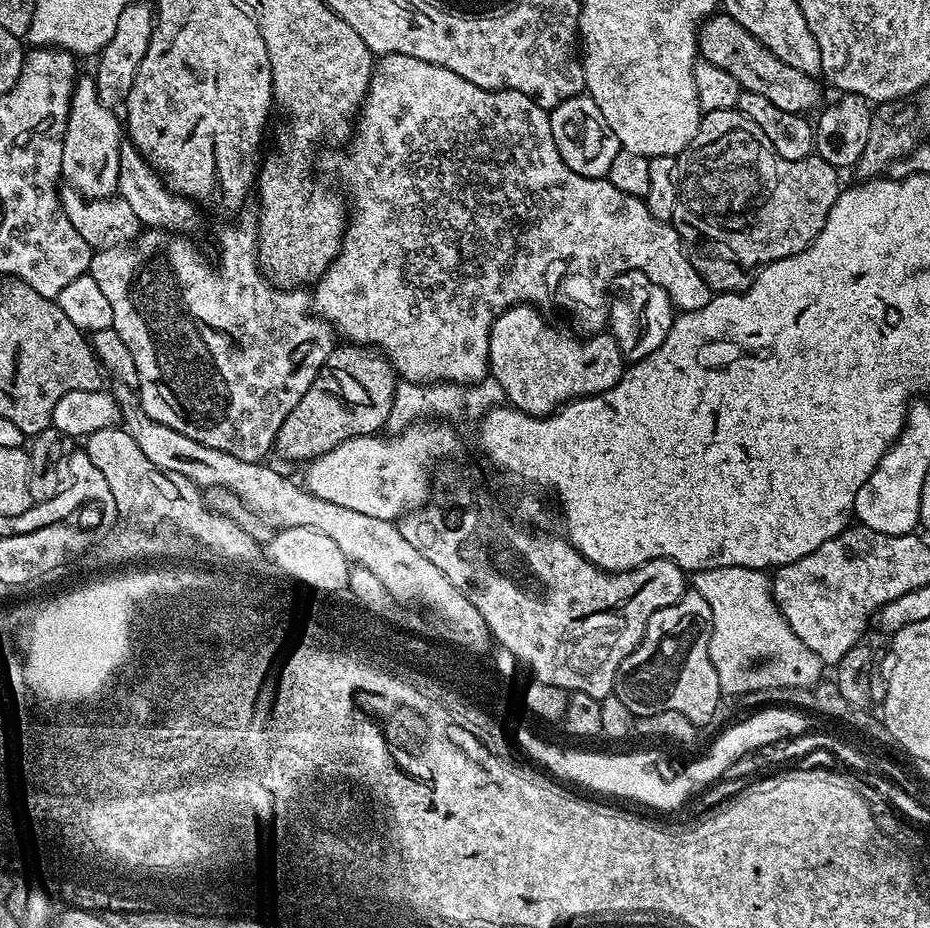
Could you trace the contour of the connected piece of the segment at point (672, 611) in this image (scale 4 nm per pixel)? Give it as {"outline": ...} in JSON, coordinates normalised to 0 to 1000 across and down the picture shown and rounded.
{"outline":[[[747,636],[737,637],[735,642],[729,644],[729,649],[703,661],[688,694],[671,710],[669,718],[665,718],[660,747],[669,754],[673,765],[677,765],[681,773],[725,765],[742,774],[742,778],[749,782],[763,779],[769,774],[776,753],[772,722],[768,722],[768,713],[763,713],[765,682],[763,649],[759,649],[759,644],[755,644],[755,640],[751,640]]]}

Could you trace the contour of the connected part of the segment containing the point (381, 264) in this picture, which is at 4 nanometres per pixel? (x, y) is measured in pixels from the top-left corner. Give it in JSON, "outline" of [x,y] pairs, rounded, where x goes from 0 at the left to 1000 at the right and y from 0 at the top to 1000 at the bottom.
{"outline":[[[437,58],[409,60],[400,75],[398,93],[391,102],[385,126],[385,141],[377,148],[377,155],[378,164],[361,172],[361,185],[366,189],[365,202],[376,217],[376,236],[370,248],[370,260],[365,274],[344,301],[339,303],[340,320],[337,321],[334,331],[339,339],[356,349],[365,361],[367,358],[371,367],[412,379],[426,398],[430,409],[451,414],[476,412],[512,416],[516,405],[524,406],[527,401],[525,378],[529,348],[545,332],[552,332],[555,328],[585,330],[589,319],[595,319],[598,323],[616,328],[624,336],[641,336],[649,323],[649,314],[670,293],[695,295],[699,304],[712,308],[712,313],[720,317],[724,333],[731,336],[755,334],[755,330],[759,330],[759,325],[767,321],[766,311],[744,286],[741,268],[722,240],[703,235],[689,212],[665,205],[665,200],[660,200],[652,192],[627,190],[613,183],[609,175],[604,175],[600,157],[596,157],[589,121],[566,106],[566,101],[557,101],[557,97],[523,97],[518,93],[510,93],[510,88],[501,88],[501,84],[492,84],[492,80],[488,80],[488,75],[480,75],[480,71],[454,67],[454,63],[441,63]]]}

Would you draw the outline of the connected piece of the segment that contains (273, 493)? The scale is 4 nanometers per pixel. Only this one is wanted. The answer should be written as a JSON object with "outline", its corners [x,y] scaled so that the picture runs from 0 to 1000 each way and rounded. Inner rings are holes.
{"outline":[[[126,413],[124,417],[123,426],[129,440],[131,460],[138,464],[140,472],[144,472],[144,476],[148,476],[148,485],[153,485],[153,489],[157,489],[168,504],[186,514],[202,517],[216,528],[247,528],[267,548],[284,557],[297,571],[316,567],[346,571],[346,575],[363,587],[363,593],[368,593],[375,606],[398,614],[398,619],[402,619],[406,626],[413,626],[426,642],[447,642],[448,647],[456,647],[460,654],[469,656],[472,664],[478,667],[485,693],[496,694],[499,698],[520,698],[527,694],[525,676],[518,662],[514,662],[501,641],[492,637],[471,611],[432,580],[423,561],[402,558],[398,554],[385,554],[385,550],[372,550],[372,545],[335,534],[319,518],[318,523],[303,510],[296,509],[288,498],[265,498],[260,494],[252,494],[252,489],[217,481],[217,476],[209,476],[209,472],[200,472],[200,468],[183,463],[183,459],[174,459],[174,455],[166,455],[166,450],[153,442],[151,428],[143,415]]]}

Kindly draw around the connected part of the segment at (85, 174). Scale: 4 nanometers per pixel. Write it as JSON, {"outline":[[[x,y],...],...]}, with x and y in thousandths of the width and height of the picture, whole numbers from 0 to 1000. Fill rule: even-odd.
{"outline":[[[98,81],[89,82],[77,92],[65,188],[72,202],[86,207],[94,216],[114,216],[126,210],[129,202],[129,157],[135,149],[130,126],[105,106],[102,85]]]}

